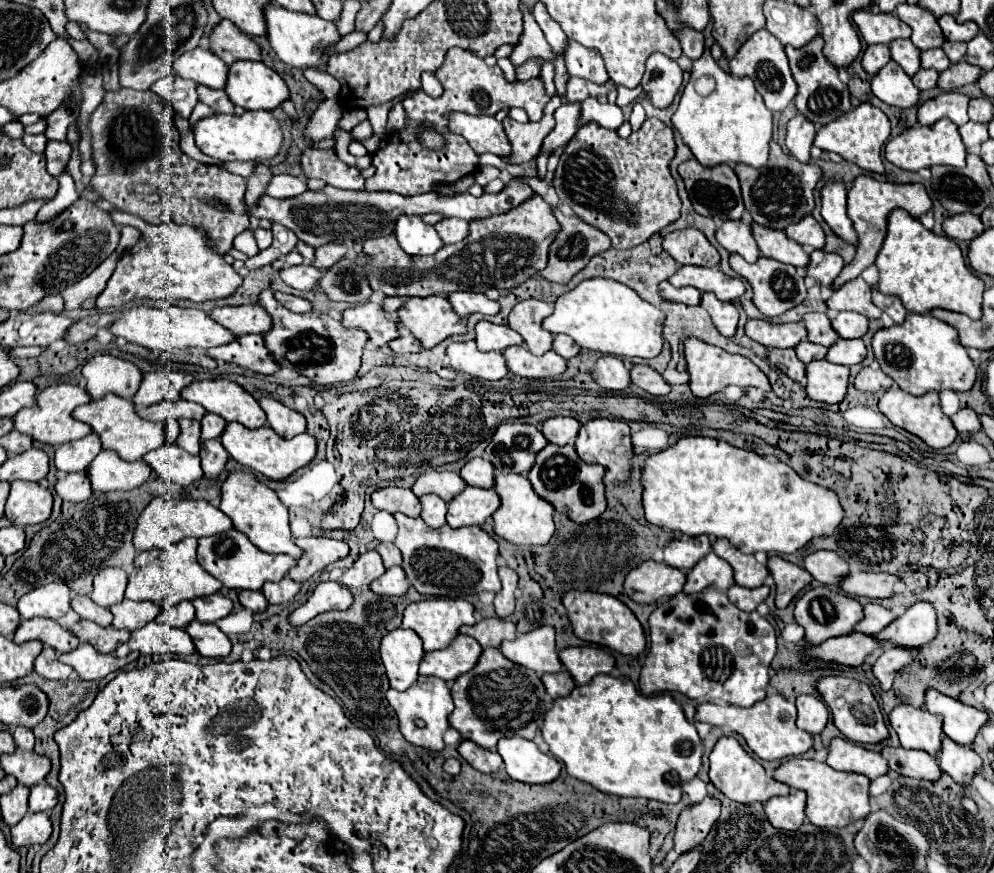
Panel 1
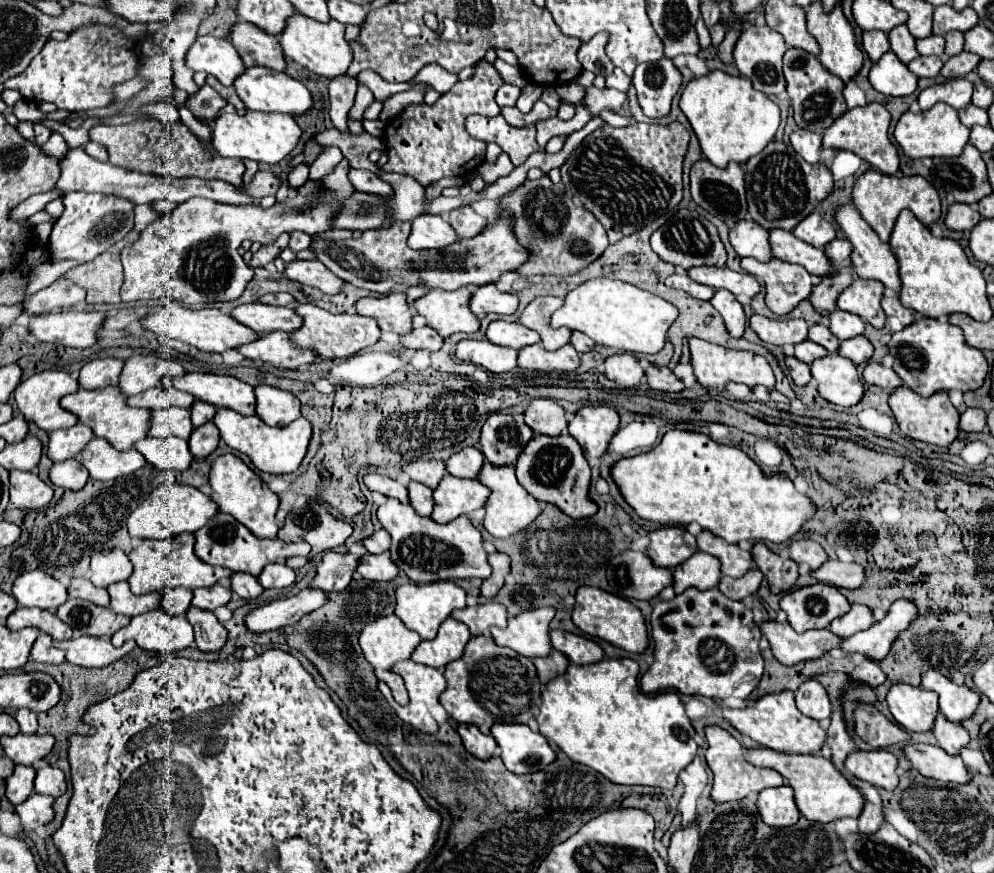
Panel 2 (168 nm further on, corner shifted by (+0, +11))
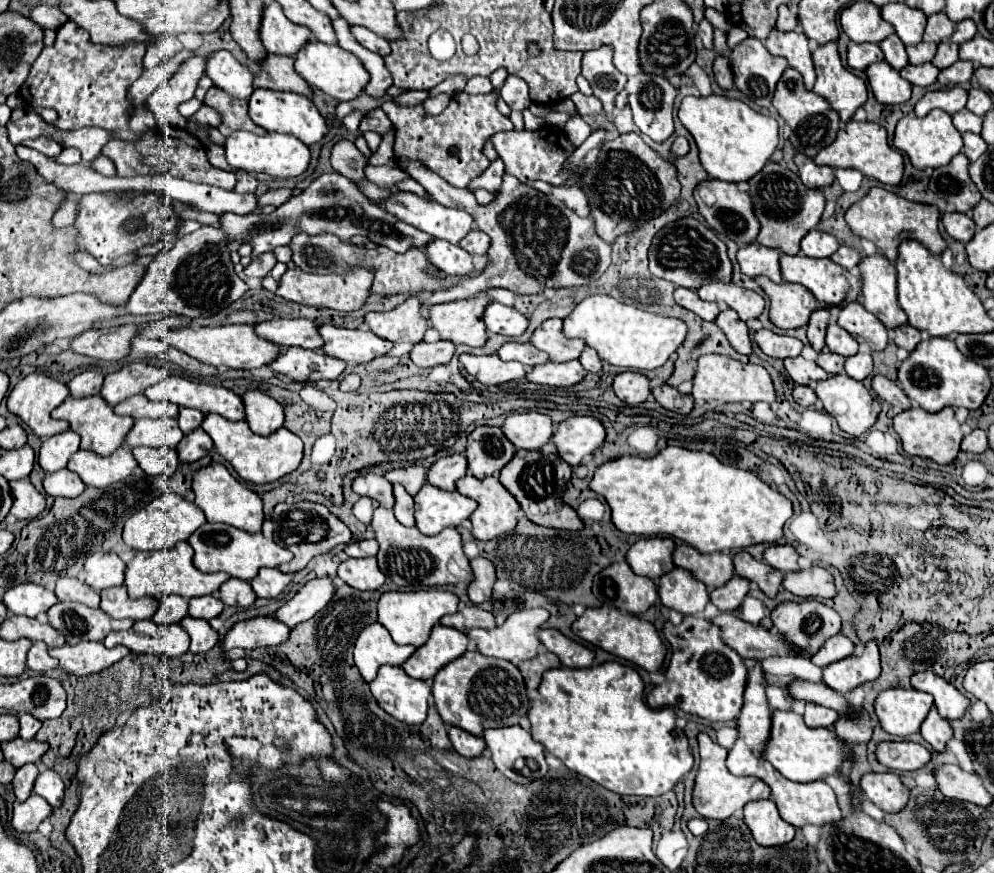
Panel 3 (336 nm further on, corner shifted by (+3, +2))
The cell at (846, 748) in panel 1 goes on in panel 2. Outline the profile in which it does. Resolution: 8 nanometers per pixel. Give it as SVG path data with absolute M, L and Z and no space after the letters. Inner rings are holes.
M885 749L879 751L857 751L845 761L847 773L861 781L867 781L879 789L893 791L899 785L897 757Z

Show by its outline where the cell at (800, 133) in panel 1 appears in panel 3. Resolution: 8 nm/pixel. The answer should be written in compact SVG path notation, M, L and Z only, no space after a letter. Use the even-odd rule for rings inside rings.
M796 152L794 162L798 166L798 174L800 174L802 182L806 184L806 188L824 188L824 186L832 184L834 170L830 166L818 166L818 164L814 164L812 158L808 158L802 152Z

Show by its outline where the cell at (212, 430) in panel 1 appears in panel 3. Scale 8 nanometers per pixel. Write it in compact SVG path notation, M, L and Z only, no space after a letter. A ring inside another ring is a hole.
M182 408L182 410L180 410L180 416L178 416L178 422L180 422L180 430L182 430L184 434L190 434L192 430L200 428L200 424L204 422L204 414L198 412L198 410Z

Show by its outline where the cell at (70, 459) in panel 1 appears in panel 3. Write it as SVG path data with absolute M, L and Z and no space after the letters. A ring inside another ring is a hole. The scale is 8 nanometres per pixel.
M68 430L58 436L50 436L44 440L40 454L38 454L38 464L42 466L44 472L58 472L66 468L70 456L80 448L80 438L76 432Z

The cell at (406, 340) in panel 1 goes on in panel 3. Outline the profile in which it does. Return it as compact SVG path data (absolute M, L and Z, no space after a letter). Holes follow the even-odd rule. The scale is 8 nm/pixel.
M438 340L438 342L432 342L432 344L428 344L428 342L414 344L410 358L420 368L432 368L432 366L450 362L452 354L454 354L454 344Z

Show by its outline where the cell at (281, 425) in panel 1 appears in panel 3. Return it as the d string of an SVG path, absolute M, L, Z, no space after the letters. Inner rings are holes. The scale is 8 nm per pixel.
M248 390L242 400L246 406L246 422L254 434L270 436L284 426L284 408L272 396L262 390Z

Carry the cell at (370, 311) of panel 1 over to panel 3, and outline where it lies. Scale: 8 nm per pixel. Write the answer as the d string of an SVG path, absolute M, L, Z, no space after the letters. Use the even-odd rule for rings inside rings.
M410 296L390 312L368 312L364 322L376 336L382 336L390 342L410 344L420 342L428 328L426 318L420 314L420 302L416 296Z

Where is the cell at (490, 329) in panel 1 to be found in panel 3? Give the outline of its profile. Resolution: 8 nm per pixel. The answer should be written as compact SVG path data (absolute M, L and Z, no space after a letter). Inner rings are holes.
M506 342L498 348L496 352L502 360L516 360L522 362L526 366L534 366L534 364L542 364L548 360L546 352L534 348L530 342Z

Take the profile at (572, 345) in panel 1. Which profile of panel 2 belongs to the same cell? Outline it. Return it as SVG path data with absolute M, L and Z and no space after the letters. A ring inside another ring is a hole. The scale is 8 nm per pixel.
M573 331L571 343L573 343L573 347L575 347L579 353L587 353L587 351L593 351L593 349L595 349L595 341L589 339L587 335L579 333L579 331Z

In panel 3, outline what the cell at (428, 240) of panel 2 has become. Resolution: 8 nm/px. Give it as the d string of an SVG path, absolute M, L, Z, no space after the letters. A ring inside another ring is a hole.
M432 238L422 250L434 266L438 266L450 276L466 276L474 272L472 256L456 244L450 244L440 238Z

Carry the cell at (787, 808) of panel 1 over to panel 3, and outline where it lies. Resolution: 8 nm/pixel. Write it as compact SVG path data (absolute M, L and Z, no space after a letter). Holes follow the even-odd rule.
M756 800L744 806L744 822L762 846L780 846L794 838L794 826L782 820L772 800Z

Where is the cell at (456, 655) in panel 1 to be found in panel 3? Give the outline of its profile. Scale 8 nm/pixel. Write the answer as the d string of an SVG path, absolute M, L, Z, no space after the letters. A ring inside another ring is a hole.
M436 624L430 640L420 646L404 664L404 672L412 678L420 678L420 680L430 680L436 676L436 672L440 668L444 668L448 662L452 662L454 658L458 658L460 654L466 652L466 634L454 630L454 628L446 628L442 624Z

